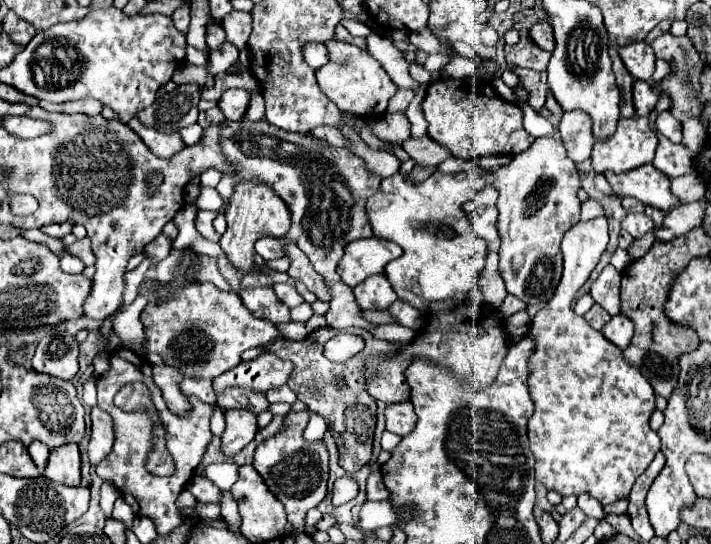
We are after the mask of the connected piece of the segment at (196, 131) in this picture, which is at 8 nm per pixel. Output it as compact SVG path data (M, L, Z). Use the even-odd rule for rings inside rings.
M198 123L183 128L179 133L186 145L196 144L202 135L203 129Z

